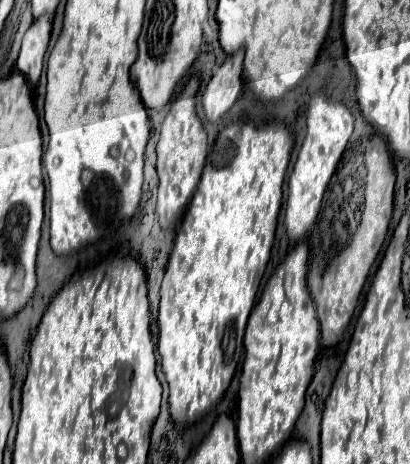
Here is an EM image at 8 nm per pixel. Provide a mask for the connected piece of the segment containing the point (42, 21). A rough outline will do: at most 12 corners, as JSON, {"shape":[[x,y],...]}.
{"shape":[[41,16],[25,32],[17,70],[39,82],[51,20]]}

